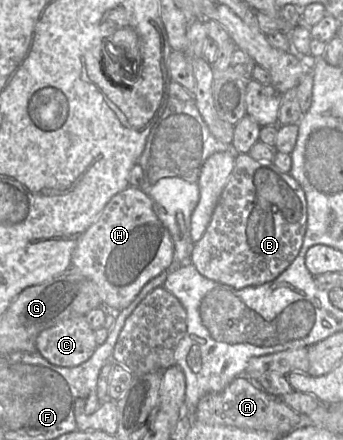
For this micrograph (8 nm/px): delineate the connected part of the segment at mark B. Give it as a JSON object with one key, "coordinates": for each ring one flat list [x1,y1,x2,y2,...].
{"coordinates":[[277,152,273,161,270,162,258,162,248,154,238,154,235,156,233,170,214,208,210,222,202,237,197,242,195,242,190,256,190,264,192,264,202,276,212,281,226,284,235,289,250,286,260,286,276,279,295,260,300,252,306,232,307,201,304,190,302,189,300,184,289,174,291,164,291,156,282,152]]}

